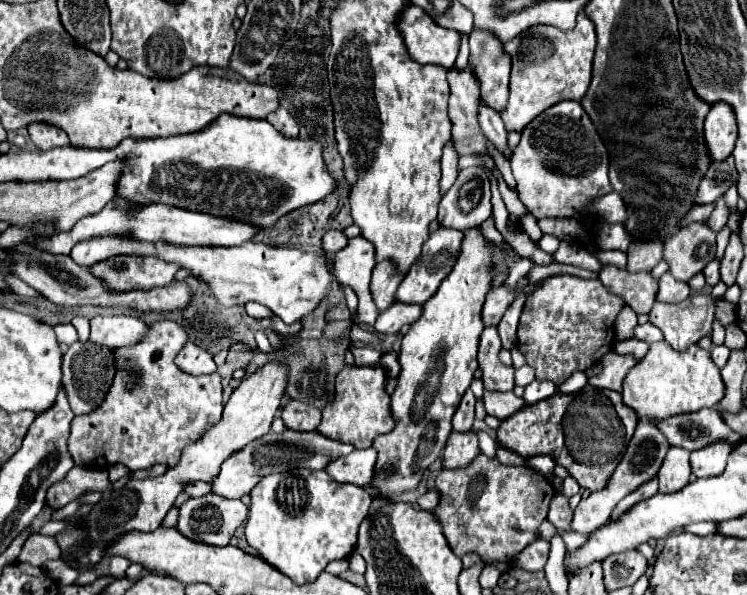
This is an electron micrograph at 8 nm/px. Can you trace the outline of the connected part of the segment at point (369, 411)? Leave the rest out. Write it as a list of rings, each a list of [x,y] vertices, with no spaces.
[[[381,364],[375,366],[345,366],[335,378],[335,396],[331,404],[323,410],[323,420],[317,428],[323,436],[349,442],[355,448],[369,448],[379,434],[387,434],[395,428],[395,420],[391,416],[391,396],[385,392],[385,368]]]

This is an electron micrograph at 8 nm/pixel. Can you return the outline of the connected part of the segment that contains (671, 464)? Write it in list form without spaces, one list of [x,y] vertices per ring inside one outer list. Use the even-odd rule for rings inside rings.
[[[671,446],[663,466],[657,472],[657,480],[659,480],[659,492],[661,494],[669,494],[669,492],[677,492],[681,490],[685,484],[689,484],[691,472],[689,472],[689,450],[679,448],[679,446]]]

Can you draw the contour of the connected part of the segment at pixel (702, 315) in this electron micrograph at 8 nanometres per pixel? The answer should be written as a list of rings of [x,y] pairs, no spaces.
[[[723,282],[715,284],[709,294],[689,294],[679,304],[665,304],[665,302],[655,302],[653,312],[649,314],[649,320],[665,334],[665,340],[675,348],[675,350],[687,350],[689,344],[699,342],[712,333],[712,324],[715,320],[715,307],[717,302],[723,298],[727,286]]]

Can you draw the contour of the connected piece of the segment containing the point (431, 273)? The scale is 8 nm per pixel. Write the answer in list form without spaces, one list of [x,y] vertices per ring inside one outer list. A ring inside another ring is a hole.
[[[451,228],[435,230],[429,236],[429,240],[423,244],[419,262],[409,268],[403,282],[399,284],[399,288],[395,292],[395,302],[401,302],[401,304],[425,304],[425,300],[429,300],[429,296],[433,296],[433,292],[439,288],[441,280],[451,272],[459,248],[461,248],[461,232],[451,230]]]

